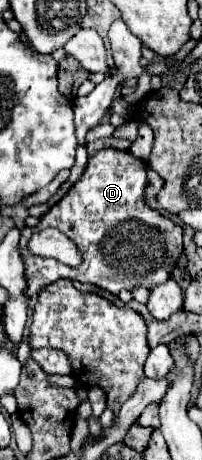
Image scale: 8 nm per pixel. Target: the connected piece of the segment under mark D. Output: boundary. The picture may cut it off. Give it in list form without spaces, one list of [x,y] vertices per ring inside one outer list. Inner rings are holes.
[[[98,150],[90,156],[82,178],[70,188],[68,194],[64,194],[60,202],[56,202],[56,206],[52,206],[40,218],[38,226],[22,230],[20,256],[26,268],[24,296],[28,300],[38,296],[44,286],[60,278],[90,282],[102,290],[108,290],[110,294],[118,294],[120,290],[134,290],[138,286],[152,290],[170,278],[180,254],[184,252],[184,230],[146,204],[146,170],[146,162],[126,150]],[[48,226],[60,228],[68,238],[76,242],[84,256],[84,262],[80,266],[70,268],[56,258],[32,256],[28,252],[30,236]]]

